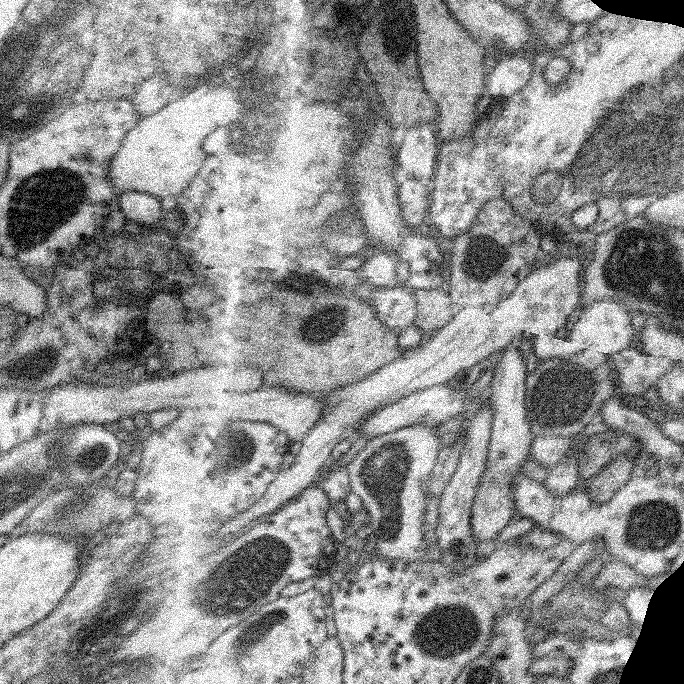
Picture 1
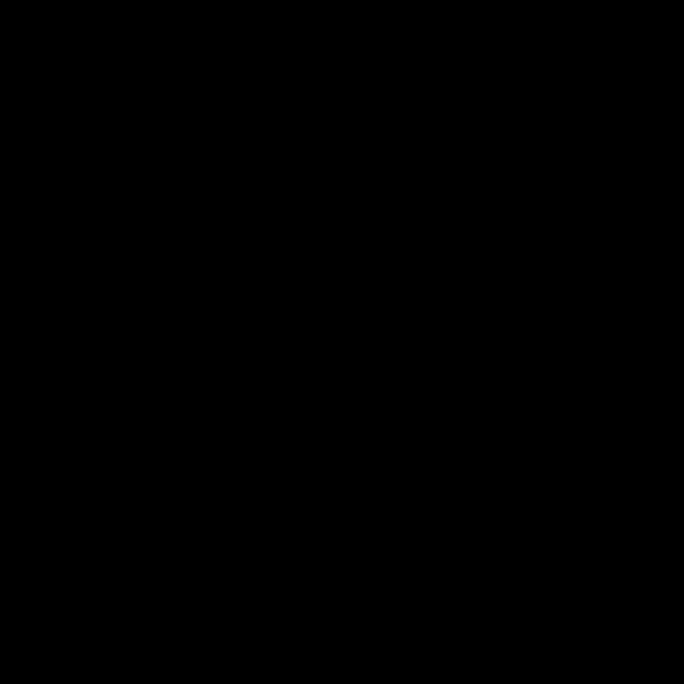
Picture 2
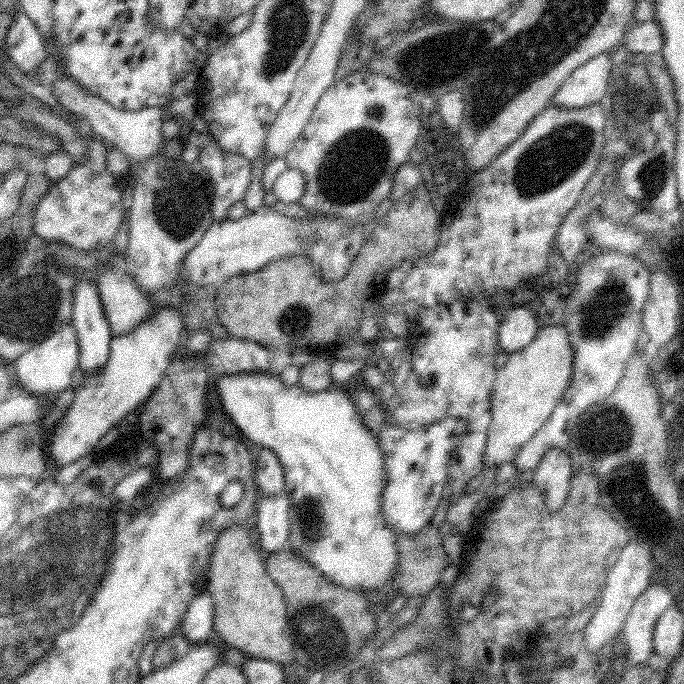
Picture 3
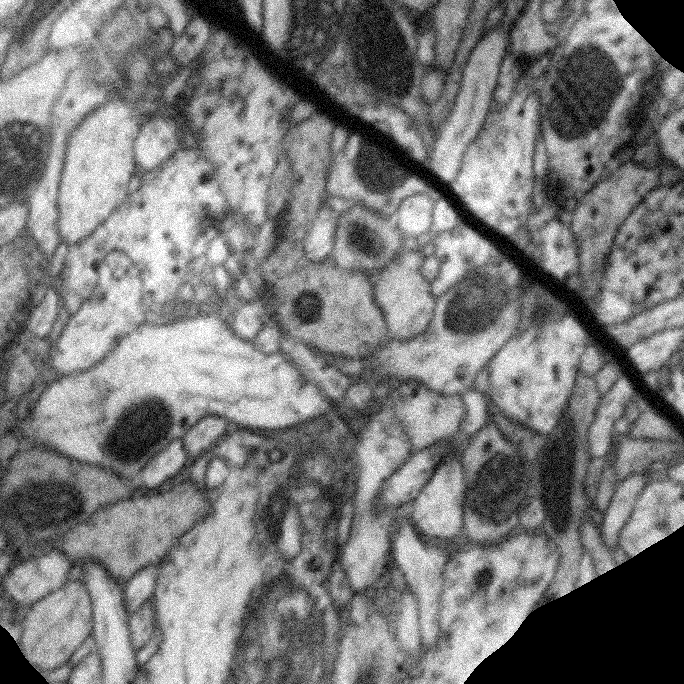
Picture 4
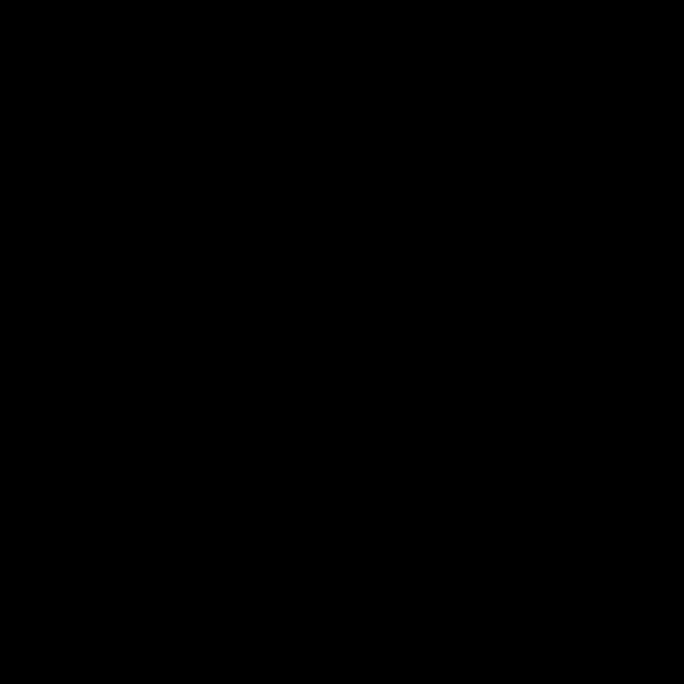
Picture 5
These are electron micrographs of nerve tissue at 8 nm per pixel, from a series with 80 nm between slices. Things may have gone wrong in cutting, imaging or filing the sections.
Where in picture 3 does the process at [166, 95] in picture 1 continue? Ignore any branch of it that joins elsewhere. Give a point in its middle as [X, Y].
[551, 477]

